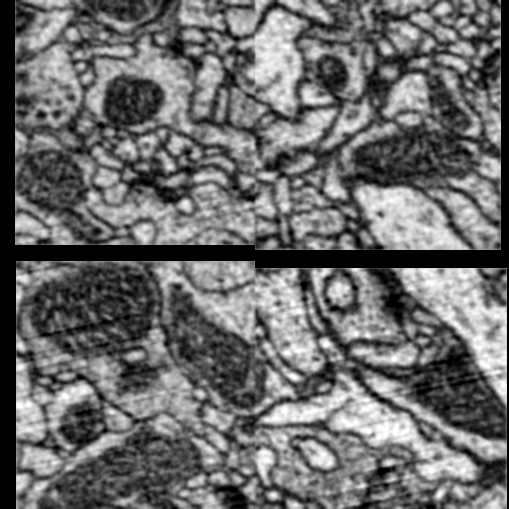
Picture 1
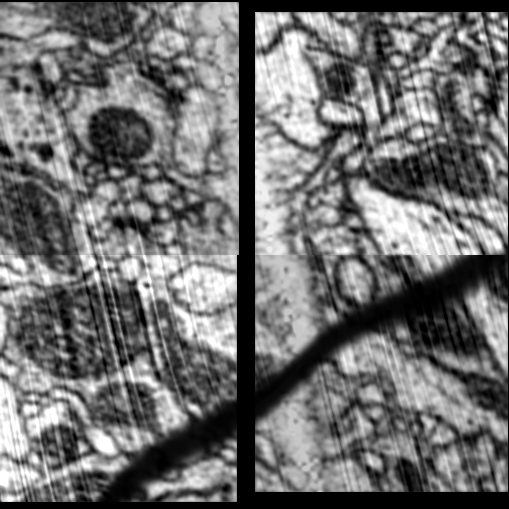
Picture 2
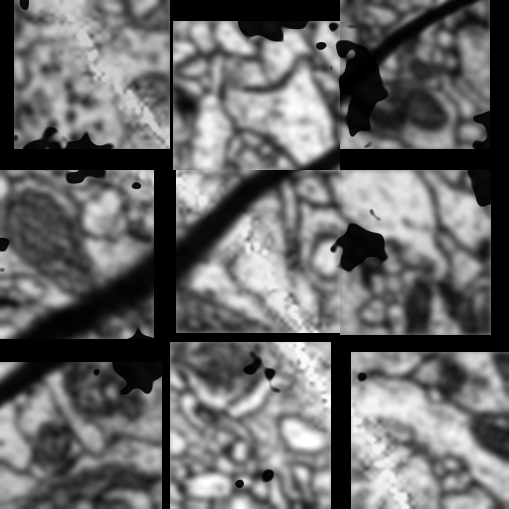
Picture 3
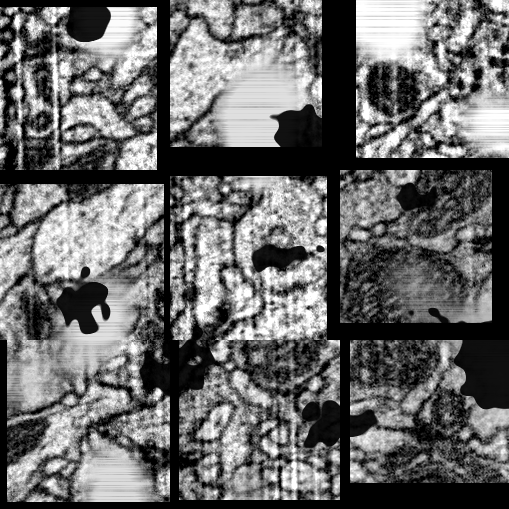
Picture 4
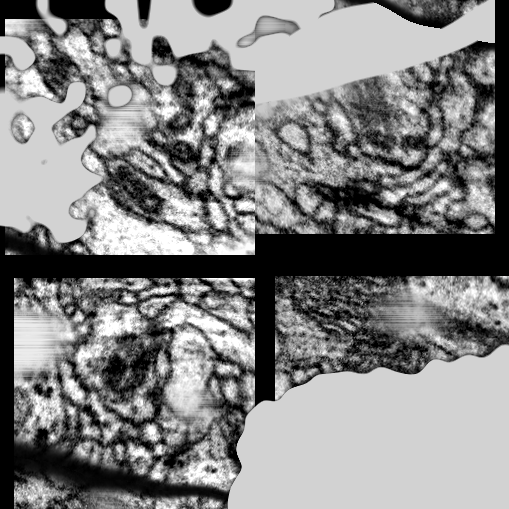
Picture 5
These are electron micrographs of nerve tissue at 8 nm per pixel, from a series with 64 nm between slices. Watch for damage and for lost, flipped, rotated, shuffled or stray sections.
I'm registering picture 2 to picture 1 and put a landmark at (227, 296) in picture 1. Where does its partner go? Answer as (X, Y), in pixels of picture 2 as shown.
(211, 313)

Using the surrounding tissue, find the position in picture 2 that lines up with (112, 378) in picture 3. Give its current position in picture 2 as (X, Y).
(137, 406)

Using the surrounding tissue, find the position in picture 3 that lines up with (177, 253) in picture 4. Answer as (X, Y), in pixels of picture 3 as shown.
(304, 212)

